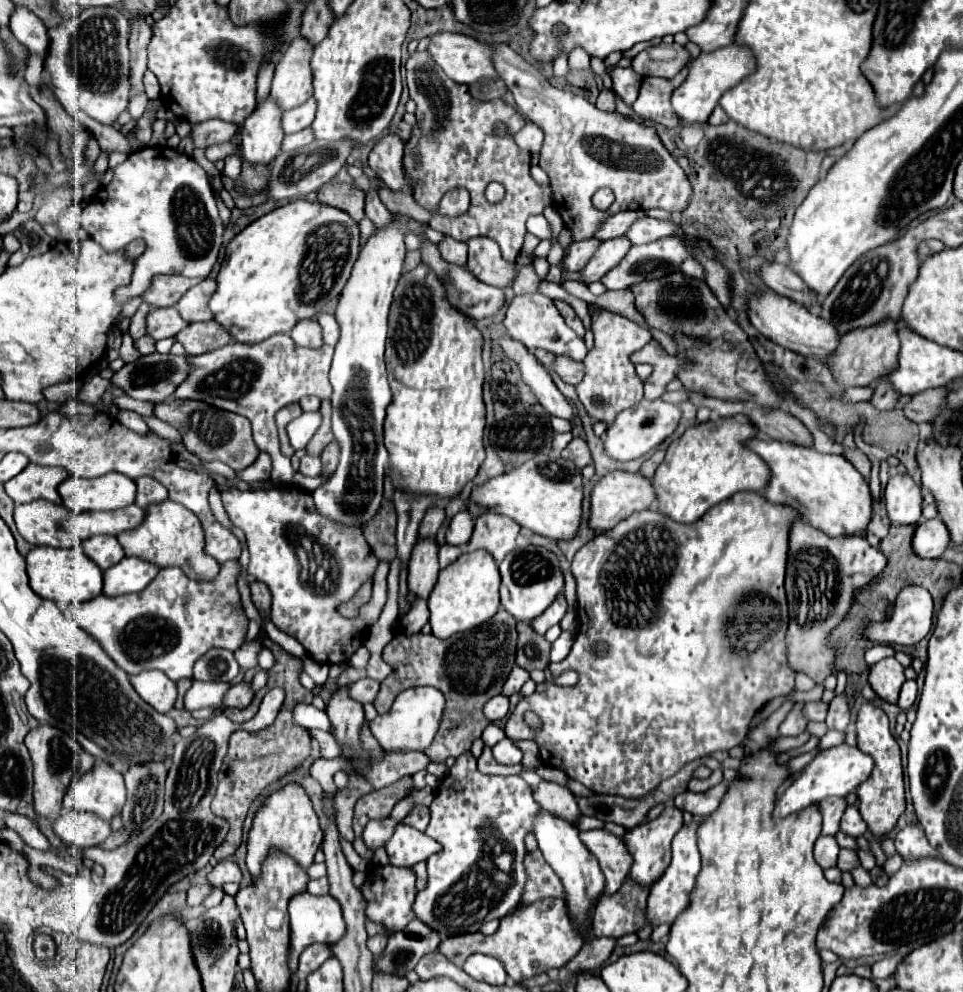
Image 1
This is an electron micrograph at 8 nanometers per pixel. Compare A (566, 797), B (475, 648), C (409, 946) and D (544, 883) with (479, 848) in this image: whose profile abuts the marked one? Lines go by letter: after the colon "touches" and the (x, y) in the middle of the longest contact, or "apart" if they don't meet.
A: touches (535, 799)
B: touches (462, 752)
C: touches (429, 926)
D: touches (526, 877)

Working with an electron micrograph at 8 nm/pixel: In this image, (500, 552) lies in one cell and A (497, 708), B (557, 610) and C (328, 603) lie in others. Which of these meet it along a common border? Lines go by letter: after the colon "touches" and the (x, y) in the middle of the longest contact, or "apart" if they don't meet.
A: apart
B: apart
C: apart

